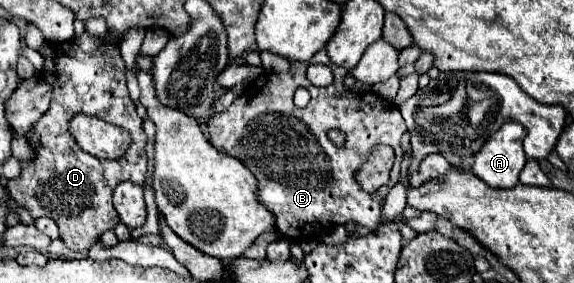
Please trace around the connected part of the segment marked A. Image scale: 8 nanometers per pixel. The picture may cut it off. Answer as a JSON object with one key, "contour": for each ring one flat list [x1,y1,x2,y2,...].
{"contour":[[506,122,474,156,472,172,476,178,492,188,514,188,518,176,526,164,522,150,524,126,518,122]]}

